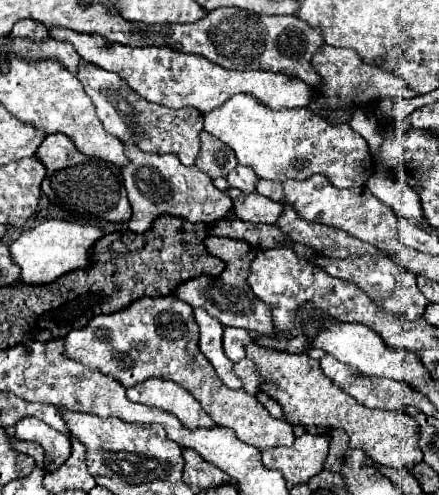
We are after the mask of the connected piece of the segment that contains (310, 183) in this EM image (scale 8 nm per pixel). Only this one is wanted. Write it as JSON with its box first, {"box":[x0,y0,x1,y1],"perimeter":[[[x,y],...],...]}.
{"box":[282,175,404,253],"perimeter":[[[314,175],[302,181],[288,179],[282,183],[284,187],[284,205],[292,205],[294,211],[306,219],[306,221],[316,221],[322,225],[330,225],[336,229],[342,229],[350,233],[352,237],[372,243],[374,247],[386,251],[386,253],[396,253],[404,249],[402,241],[398,239],[396,223],[398,215],[394,215],[394,209],[386,203],[382,203],[378,197],[374,197],[368,187],[356,187],[356,189],[338,189],[332,187],[330,181],[322,175]]]}

